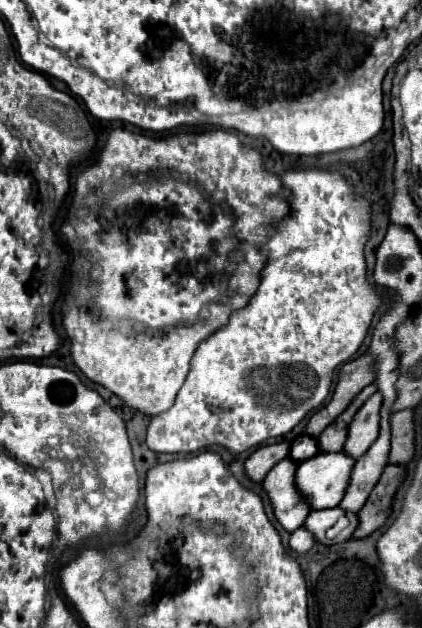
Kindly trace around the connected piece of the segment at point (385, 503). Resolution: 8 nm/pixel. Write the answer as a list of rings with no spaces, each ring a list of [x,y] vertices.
[[[388,464],[384,468],[378,484],[374,486],[374,490],[370,492],[366,504],[358,512],[360,524],[354,530],[352,538],[366,538],[366,536],[376,532],[386,522],[386,518],[392,512],[394,492],[396,492],[396,488],[400,486],[402,480],[404,480],[404,466]]]

